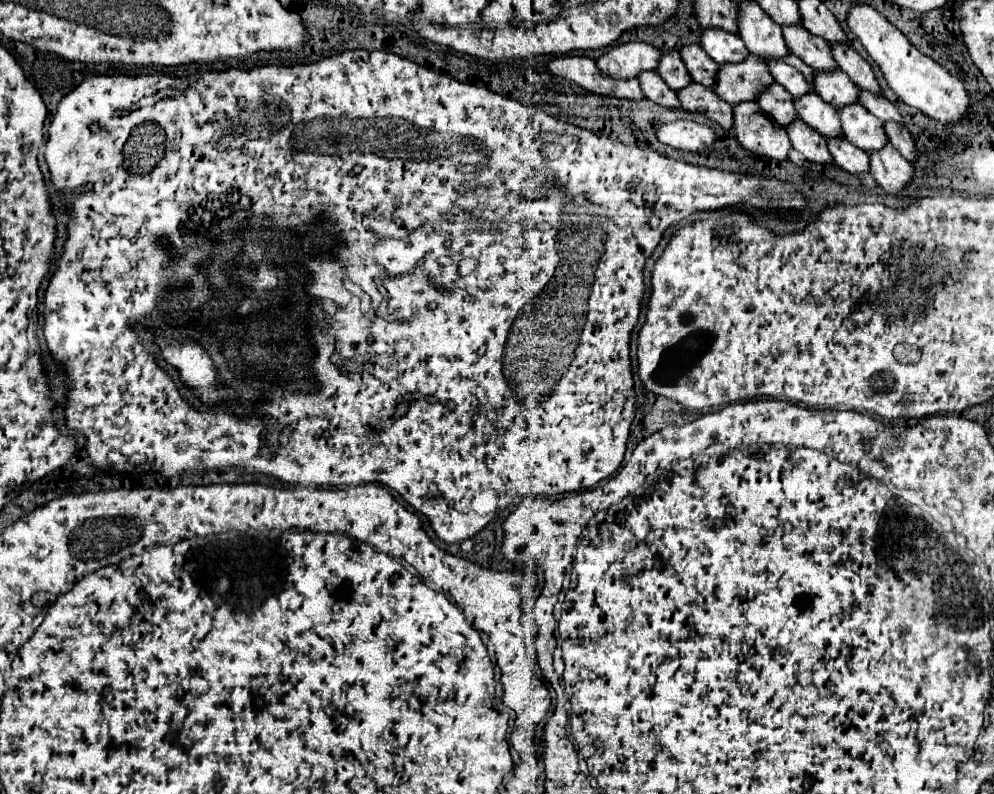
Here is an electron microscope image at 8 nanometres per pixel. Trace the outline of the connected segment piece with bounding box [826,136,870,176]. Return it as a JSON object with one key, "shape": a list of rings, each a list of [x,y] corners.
{"shape":[[[846,136],[826,138],[826,142],[828,142],[828,150],[834,158],[834,164],[844,168],[846,172],[856,176],[858,172],[866,172],[870,168],[868,154],[862,152],[860,148],[856,148]]]}

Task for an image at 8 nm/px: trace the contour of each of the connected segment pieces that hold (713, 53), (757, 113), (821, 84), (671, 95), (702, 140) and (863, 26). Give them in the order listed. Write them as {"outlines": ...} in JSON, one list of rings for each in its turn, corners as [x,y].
{"outlines":[[[[704,28],[700,36],[700,46],[718,64],[740,62],[750,54],[738,34],[726,32],[722,28]]],[[[756,102],[734,104],[734,132],[738,142],[758,156],[786,160],[792,148],[786,130],[766,116]]],[[[832,68],[824,72],[816,72],[814,92],[820,94],[824,102],[832,104],[834,108],[840,108],[844,104],[858,102],[860,90],[856,84],[852,84],[852,80],[848,80],[844,72],[840,72],[840,68]]],[[[644,70],[638,74],[638,80],[640,80],[640,88],[648,100],[652,100],[654,104],[666,106],[666,108],[680,108],[676,92],[670,90],[668,84],[664,84],[664,80],[658,76],[658,72]]],[[[676,120],[658,128],[658,140],[690,152],[704,152],[716,142],[716,132],[708,124],[698,124],[692,120]]],[[[852,4],[846,22],[870,54],[870,58],[880,66],[888,86],[902,102],[922,110],[926,116],[936,118],[940,122],[958,122],[962,116],[966,116],[968,96],[964,84],[958,78],[954,78],[944,66],[916,50],[910,44],[910,40],[880,12],[876,12],[868,4]]]]}

